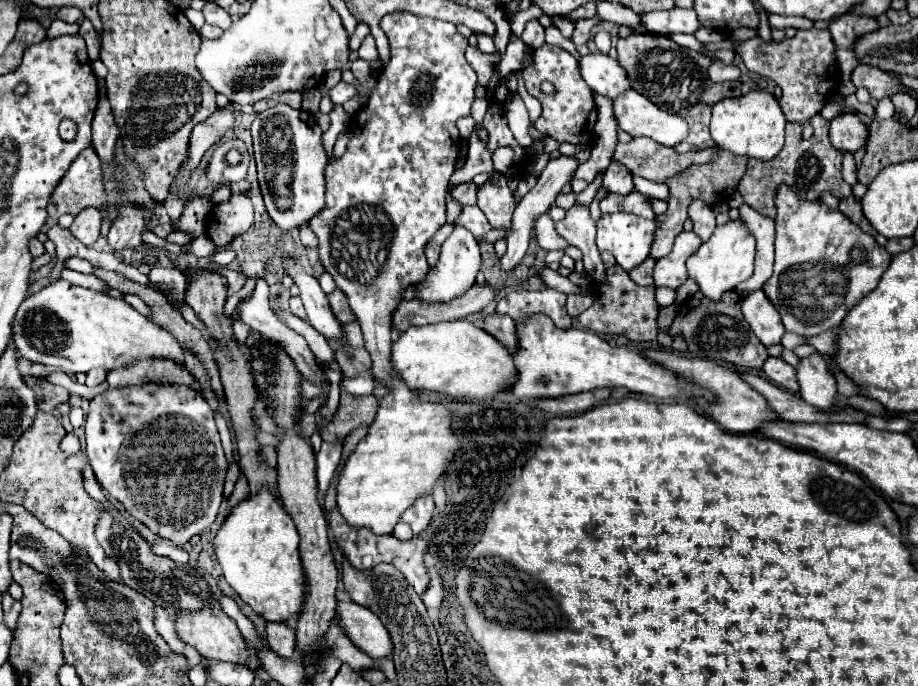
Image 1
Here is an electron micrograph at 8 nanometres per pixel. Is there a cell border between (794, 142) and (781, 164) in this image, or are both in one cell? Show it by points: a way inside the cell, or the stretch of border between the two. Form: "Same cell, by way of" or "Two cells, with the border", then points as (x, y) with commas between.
Same cell, by way of (788, 164)

